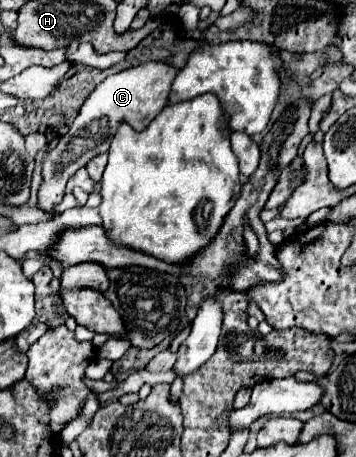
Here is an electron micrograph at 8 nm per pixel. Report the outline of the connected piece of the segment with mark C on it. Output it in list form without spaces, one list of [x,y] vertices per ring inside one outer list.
[[[147,62],[119,74],[105,78],[85,100],[69,132],[59,138],[59,144],[47,154],[43,162],[43,182],[37,190],[37,206],[41,210],[53,210],[65,196],[67,180],[87,162],[109,150],[109,142],[115,136],[121,122],[131,124],[135,130],[145,130],[149,122],[165,108],[173,78],[179,70],[165,62]]]

